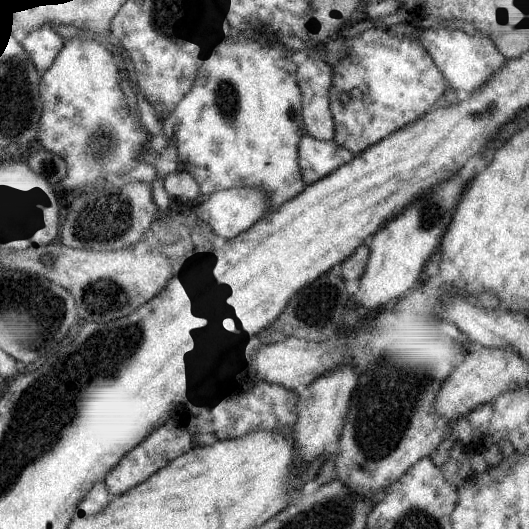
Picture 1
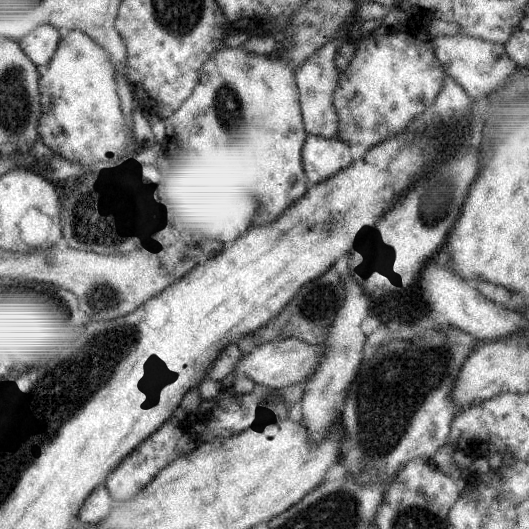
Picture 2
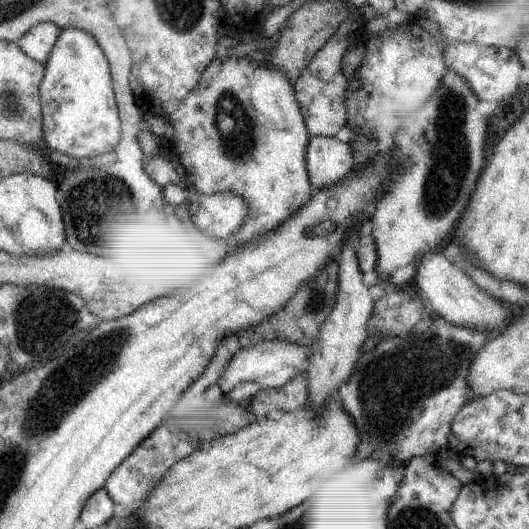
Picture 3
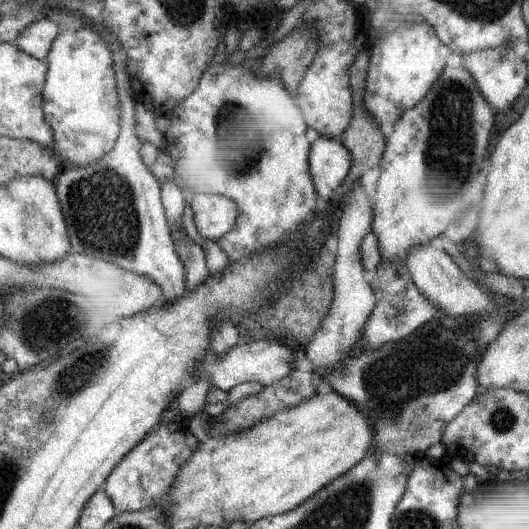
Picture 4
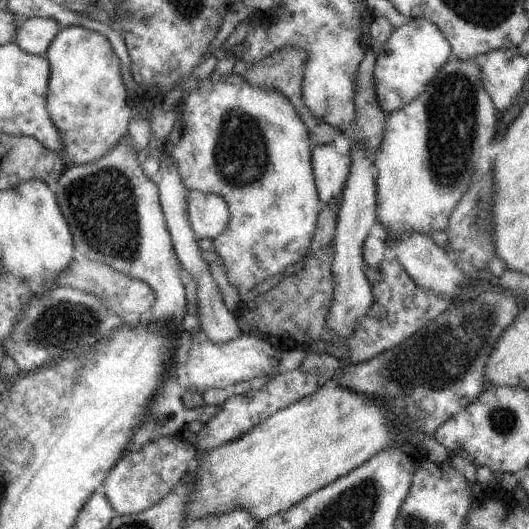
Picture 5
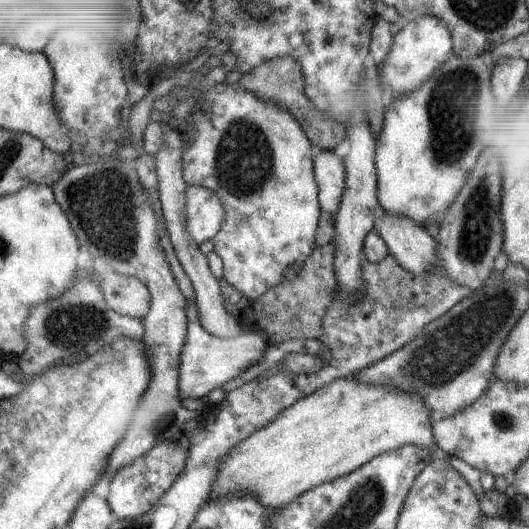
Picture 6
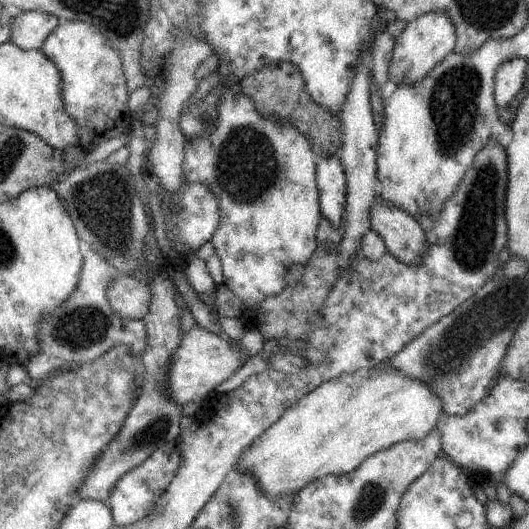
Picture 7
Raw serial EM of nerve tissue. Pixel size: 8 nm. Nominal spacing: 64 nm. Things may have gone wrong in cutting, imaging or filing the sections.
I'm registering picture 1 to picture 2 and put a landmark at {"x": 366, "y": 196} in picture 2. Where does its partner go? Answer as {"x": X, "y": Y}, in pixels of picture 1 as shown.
{"x": 366, "y": 196}

